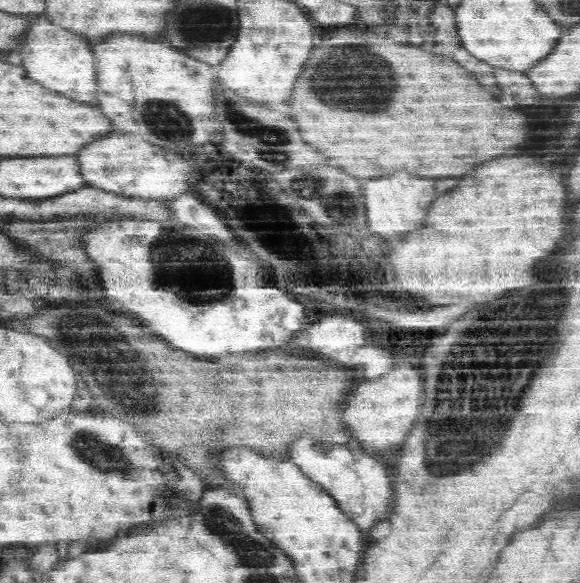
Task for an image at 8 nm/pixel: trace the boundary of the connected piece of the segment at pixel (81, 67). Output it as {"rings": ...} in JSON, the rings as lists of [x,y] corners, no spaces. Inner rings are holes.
{"rings":[[[44,16],[34,22],[36,24],[30,28],[26,44],[22,48],[22,60],[28,74],[54,92],[60,92],[72,100],[90,102],[96,96],[96,60],[88,40],[80,34],[52,24]]]}

